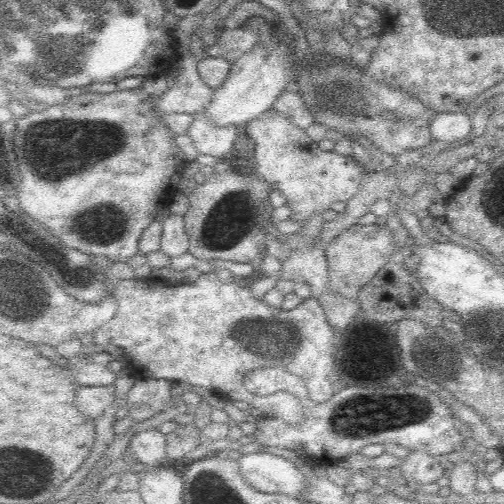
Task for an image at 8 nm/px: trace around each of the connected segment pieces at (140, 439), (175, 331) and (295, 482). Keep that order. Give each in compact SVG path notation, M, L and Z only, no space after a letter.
M145 429L132 436L129 442L134 458L140 464L160 467L167 459L166 435L158 429Z
M211 268L210 274L201 274L194 283L180 286L164 286L158 280L154 282L152 274L150 286L146 278L121 281L109 285L110 293L118 300L118 324L102 324L96 328L94 342L104 350L109 350L111 345L122 348L126 365L142 370L144 378L186 383L192 389L208 390L225 400L252 402L252 394L244 390L244 376L262 366L282 366L302 376L310 396L318 396L318 402L332 398L332 382L328 376L334 362L334 331L316 298L308 298L292 310L272 308L258 302L248 288L238 286L236 282L220 282Z
M252 452L242 455L240 470L250 486L268 494L282 493L303 498L309 487L307 468L296 468L288 460L274 454Z

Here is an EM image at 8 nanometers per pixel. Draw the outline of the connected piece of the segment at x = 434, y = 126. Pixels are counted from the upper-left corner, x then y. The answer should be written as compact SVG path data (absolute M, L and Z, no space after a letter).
M472 110L438 113L432 118L430 127L432 140L453 145L469 141L469 134L472 128L471 115Z

